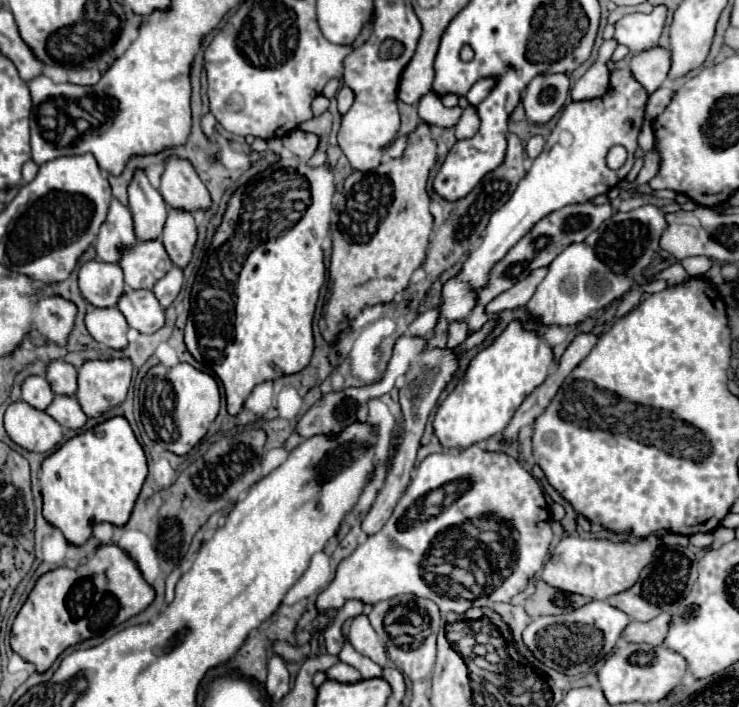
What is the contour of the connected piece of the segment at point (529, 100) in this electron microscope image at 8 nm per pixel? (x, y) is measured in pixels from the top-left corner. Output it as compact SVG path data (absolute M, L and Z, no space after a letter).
M537 75L525 91L523 107L527 119L535 125L549 123L569 99L567 75Z

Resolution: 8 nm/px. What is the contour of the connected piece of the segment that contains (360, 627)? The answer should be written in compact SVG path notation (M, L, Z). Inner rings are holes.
M357 615L351 623L351 633L349 633L349 643L359 651L361 655L369 657L377 665L385 665L387 661L387 649L385 643L379 639L375 629L371 627L369 619L365 615Z

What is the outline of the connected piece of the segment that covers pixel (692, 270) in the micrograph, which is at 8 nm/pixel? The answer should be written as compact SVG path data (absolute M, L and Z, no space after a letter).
M687 257L687 259L683 259L681 261L681 265L683 265L683 269L691 275L691 277L695 277L695 275L703 275L709 267L711 267L711 259L707 259L707 257Z

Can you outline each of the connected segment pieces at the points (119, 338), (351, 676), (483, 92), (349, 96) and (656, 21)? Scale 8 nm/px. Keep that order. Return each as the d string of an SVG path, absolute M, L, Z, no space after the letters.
M93 309L85 315L85 325L97 343L105 343L115 351L123 351L129 343L129 325L119 309Z
M337 663L335 667L331 667L331 669L327 671L327 677L329 677L329 679L335 679L335 681L341 681L341 683L355 683L355 681L361 679L359 671L353 669L353 667L347 665L347 663Z
M481 79L481 81L477 81L477 83L469 89L469 93L467 93L467 101L469 101L473 107L477 107L477 105L489 95L489 91L493 89L493 85L495 85L493 79Z
M341 87L337 93L337 103L339 103L339 113L347 113L351 103L353 103L353 91L349 87Z
M663 5L655 7L653 13L631 13L615 23L615 39L631 49L631 53L645 51L659 43L667 9Z

